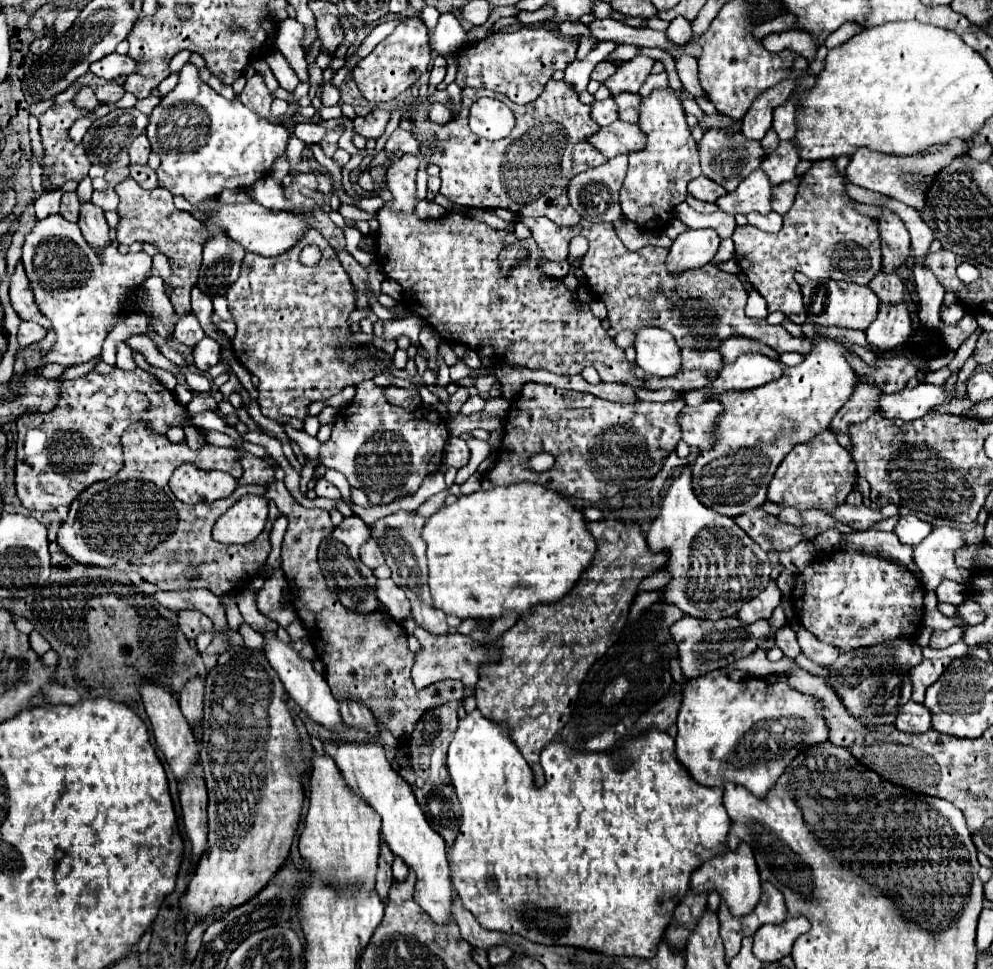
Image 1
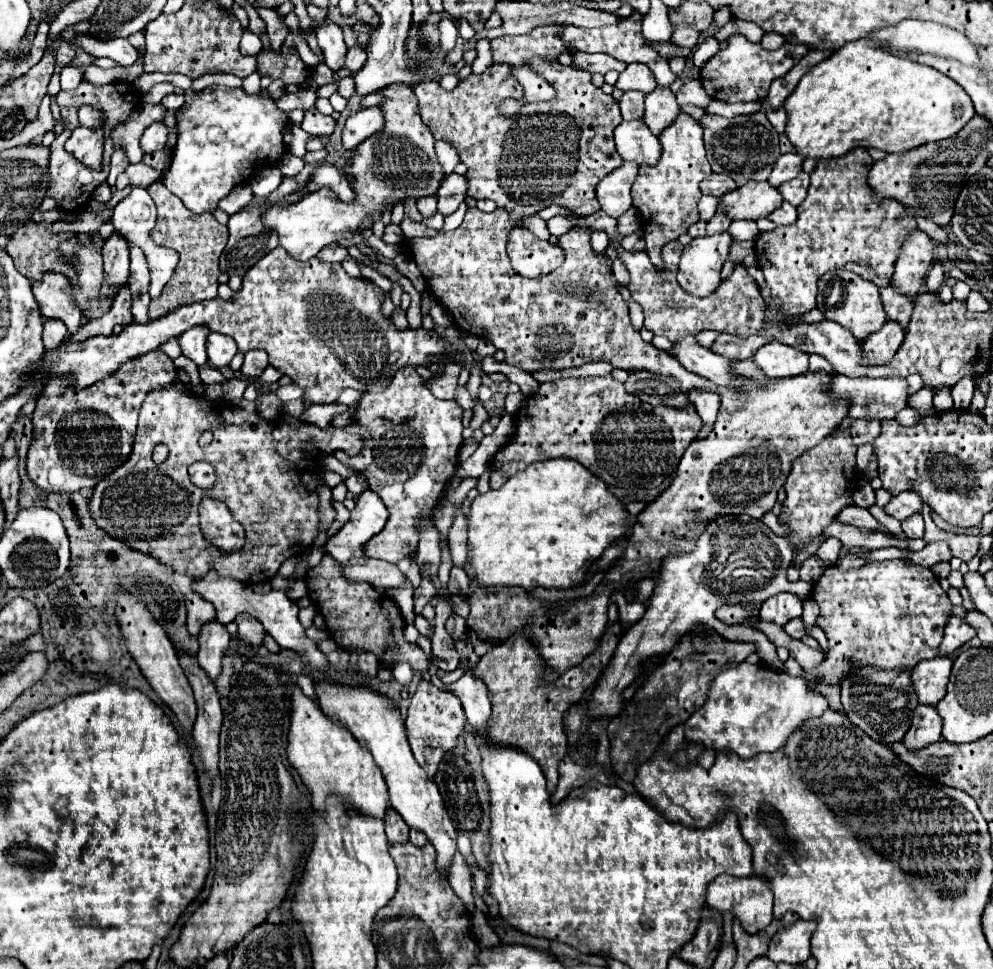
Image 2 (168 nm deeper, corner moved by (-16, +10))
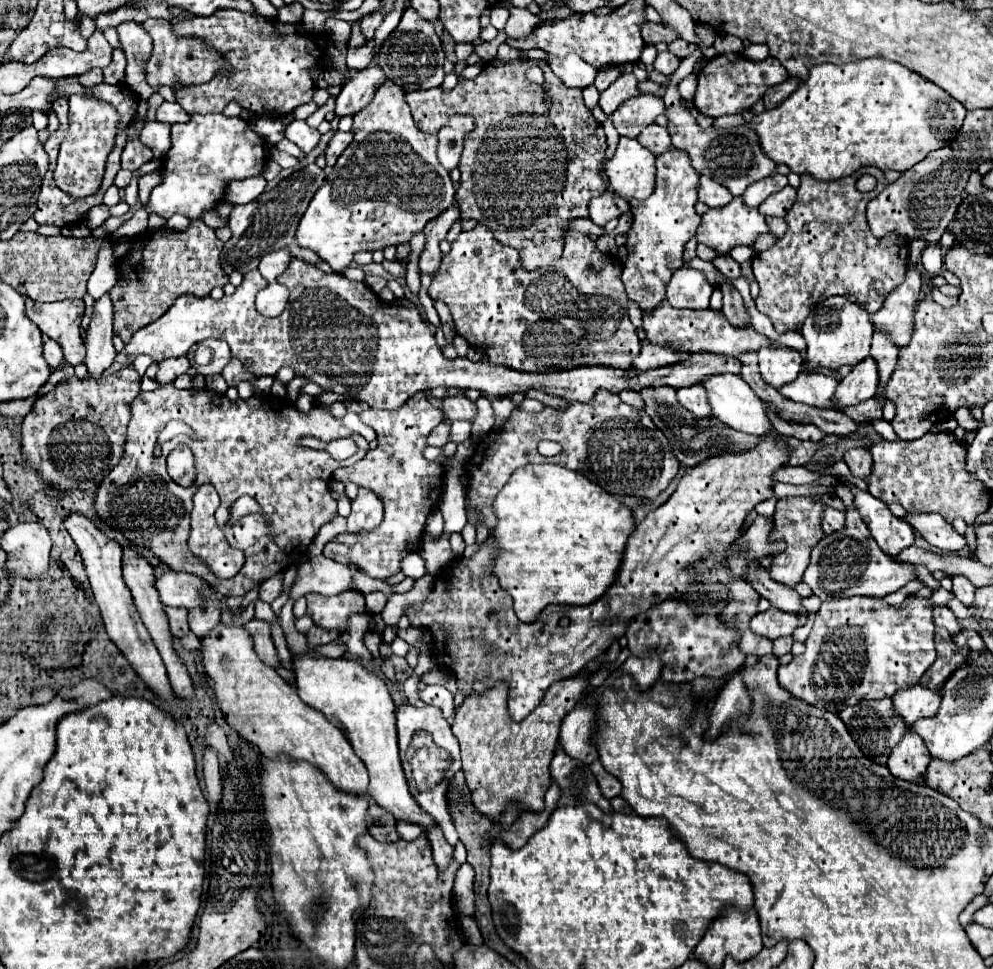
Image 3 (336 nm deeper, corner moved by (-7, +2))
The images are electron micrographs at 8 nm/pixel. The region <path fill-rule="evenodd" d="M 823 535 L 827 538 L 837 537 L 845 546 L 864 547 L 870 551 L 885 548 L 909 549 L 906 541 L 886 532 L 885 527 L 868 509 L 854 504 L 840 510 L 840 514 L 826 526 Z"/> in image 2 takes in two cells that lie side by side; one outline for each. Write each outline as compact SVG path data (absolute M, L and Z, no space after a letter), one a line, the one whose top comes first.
M854 504L840 510L840 514L835 519L843 523L843 525L865 528L865 530L885 530L885 527L870 514L868 509L858 507Z
M835 518L826 526L823 535L827 538L837 537L845 546L864 547L870 551L885 548L909 549L906 541L885 530L865 530L865 528L843 525Z

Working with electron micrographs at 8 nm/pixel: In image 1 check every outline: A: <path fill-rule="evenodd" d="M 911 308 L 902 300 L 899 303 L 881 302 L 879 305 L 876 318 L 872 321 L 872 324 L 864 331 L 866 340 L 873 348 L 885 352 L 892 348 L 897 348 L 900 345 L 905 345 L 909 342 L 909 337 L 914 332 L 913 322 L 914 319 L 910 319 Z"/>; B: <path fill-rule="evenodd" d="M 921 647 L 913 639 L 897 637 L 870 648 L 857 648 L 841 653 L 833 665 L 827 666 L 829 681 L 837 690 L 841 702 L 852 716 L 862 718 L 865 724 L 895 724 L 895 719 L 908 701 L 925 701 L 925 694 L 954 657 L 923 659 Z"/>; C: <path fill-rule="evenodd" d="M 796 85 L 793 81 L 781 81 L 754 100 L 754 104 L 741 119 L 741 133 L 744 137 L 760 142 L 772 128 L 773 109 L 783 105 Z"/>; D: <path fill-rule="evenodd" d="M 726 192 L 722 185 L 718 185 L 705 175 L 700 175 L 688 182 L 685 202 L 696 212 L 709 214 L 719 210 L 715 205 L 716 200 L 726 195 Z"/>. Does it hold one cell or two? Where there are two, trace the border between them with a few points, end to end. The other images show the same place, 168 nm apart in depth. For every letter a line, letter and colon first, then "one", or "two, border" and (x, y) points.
A: one
B: two, border (923, 660), (916, 664), (909, 673), (912, 687), (911, 699)
C: one
D: two, border (687, 193), (689, 192), (697, 199), (714, 203)

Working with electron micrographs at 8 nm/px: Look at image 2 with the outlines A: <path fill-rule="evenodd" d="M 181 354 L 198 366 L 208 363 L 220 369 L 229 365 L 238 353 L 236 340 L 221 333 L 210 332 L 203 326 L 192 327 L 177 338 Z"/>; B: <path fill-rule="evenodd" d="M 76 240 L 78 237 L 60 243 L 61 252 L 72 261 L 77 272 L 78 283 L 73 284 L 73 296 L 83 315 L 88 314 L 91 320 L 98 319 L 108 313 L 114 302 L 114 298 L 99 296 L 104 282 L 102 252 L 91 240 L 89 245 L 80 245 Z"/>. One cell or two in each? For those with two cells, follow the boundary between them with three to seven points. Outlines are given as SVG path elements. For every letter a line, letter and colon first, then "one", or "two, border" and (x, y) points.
A: two, border (210, 332), (205, 339), (207, 362)
B: one

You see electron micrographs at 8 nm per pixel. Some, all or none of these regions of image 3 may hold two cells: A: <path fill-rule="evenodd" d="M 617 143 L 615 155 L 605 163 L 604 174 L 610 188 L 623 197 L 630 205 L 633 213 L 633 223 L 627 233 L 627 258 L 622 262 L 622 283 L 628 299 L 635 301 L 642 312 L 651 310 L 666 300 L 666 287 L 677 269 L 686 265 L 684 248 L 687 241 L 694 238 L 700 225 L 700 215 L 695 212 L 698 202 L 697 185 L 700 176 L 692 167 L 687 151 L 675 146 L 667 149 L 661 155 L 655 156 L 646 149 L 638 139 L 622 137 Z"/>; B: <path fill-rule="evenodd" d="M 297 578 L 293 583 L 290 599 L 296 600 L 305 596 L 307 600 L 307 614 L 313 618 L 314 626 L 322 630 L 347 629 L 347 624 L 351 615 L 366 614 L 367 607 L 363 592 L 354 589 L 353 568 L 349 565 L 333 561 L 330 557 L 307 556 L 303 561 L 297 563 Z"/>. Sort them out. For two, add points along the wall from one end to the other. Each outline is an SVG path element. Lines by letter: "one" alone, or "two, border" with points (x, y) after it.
A: two, border (656, 156), (655, 178), (652, 190), (645, 198), (639, 199), (634, 197), (629, 202)
B: two, border (353, 589), (332, 596), (324, 596), (319, 592), (309, 592), (305, 596)

